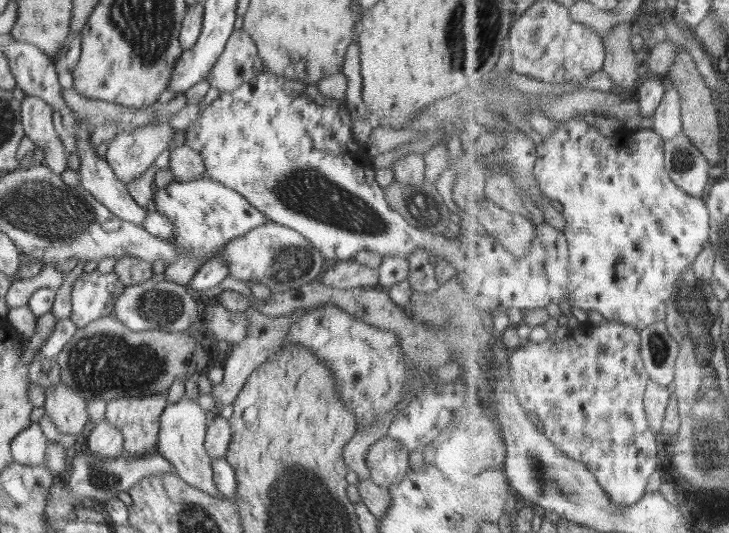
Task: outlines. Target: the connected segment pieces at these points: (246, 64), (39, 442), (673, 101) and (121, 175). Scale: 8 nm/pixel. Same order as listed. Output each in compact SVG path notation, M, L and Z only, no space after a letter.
M242 28L234 30L229 36L225 49L218 57L216 64L210 69L205 78L212 86L213 93L230 92L236 90L241 84L252 81L263 70L263 60L259 57L257 46L250 35Z
M38 423L31 425L14 437L10 452L13 461L22 465L46 466L46 449L49 440L46 438Z
M671 81L668 82L670 89L667 98L654 115L655 129L667 142L685 133L682 97L677 87L671 84Z
M164 122L130 133L117 133L114 139L108 141L105 159L118 180L126 185L152 166L176 133L177 130Z

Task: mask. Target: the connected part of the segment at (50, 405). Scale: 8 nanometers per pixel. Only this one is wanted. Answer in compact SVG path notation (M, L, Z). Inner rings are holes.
M63 383L57 386L51 385L45 390L45 413L54 422L56 428L64 437L68 434L78 434L81 439L89 419L87 401Z

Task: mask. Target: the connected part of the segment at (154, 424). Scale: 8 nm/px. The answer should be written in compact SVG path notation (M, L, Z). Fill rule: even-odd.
M168 395L115 399L107 403L105 419L122 433L126 457L145 457L155 451L159 439L160 415L167 404Z

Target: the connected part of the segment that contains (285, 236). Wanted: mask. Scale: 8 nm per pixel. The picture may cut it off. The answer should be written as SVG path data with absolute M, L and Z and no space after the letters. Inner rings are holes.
M267 221L262 226L249 230L244 236L227 242L212 257L216 256L225 260L229 274L236 280L246 284L253 280L267 286L270 292L284 292L317 279L326 261L323 254L316 250L305 236L293 228L272 221Z

